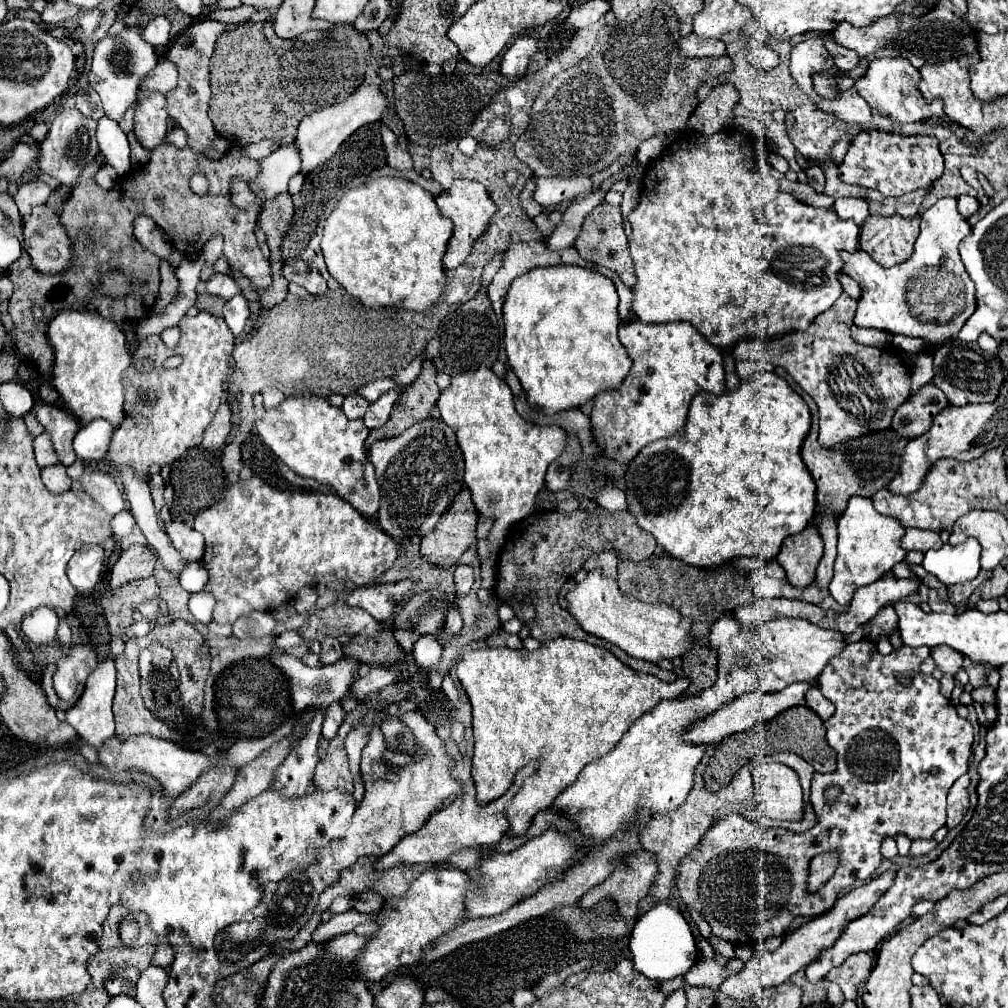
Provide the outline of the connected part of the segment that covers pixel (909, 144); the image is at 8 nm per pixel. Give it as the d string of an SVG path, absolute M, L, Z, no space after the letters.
M862 130L850 144L838 176L846 184L858 184L882 192L882 196L898 198L906 192L928 188L944 172L944 158L938 150L936 136L914 134L902 136L898 132L884 130Z

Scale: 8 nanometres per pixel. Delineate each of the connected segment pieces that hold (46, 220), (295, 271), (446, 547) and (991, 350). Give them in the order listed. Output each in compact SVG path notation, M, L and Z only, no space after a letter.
M34 206L30 218L24 222L24 248L32 258L32 264L42 274L56 274L70 266L72 262L72 244L66 236L66 230L58 222L58 214L46 206Z
M304 260L286 262L282 274L288 282L304 286L310 294L326 294L326 290L328 290L326 280L320 276L318 268L310 262L304 262Z
M464 488L454 498L450 510L440 518L428 542L422 544L422 558L432 566L452 568L458 558L468 550L468 546L476 544L476 524L478 512L472 504L470 490Z
M981 334L977 340L980 348L989 354L996 354L999 350L999 344L989 334Z

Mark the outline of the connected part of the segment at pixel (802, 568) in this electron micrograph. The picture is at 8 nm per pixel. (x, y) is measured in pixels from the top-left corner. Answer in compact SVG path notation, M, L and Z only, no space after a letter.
M808 526L800 534L784 540L776 560L786 570L790 586L806 588L816 578L816 566L822 554L824 554L822 538L814 526Z

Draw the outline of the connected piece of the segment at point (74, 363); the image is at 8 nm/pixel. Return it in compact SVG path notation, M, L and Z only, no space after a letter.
M64 310L58 314L50 326L48 326L48 342L54 350L54 366L52 368L52 384L60 398L64 400L66 408L70 414L78 418L78 422L84 426L94 418L104 418L108 420L114 428L122 422L124 412L122 412L122 374L130 366L130 354L126 350L126 340L120 328L114 322L106 322L100 314L88 312L88 310Z

